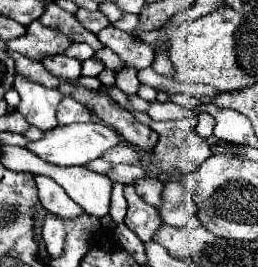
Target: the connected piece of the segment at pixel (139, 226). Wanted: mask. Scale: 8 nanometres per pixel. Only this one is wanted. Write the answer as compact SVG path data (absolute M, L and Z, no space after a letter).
M126 184L124 186L124 196L128 200L128 212L124 218L124 224L138 236L142 238L142 242L150 242L154 238L154 234L158 232L158 228L162 226L162 218L160 212L146 204L138 194L136 194L136 186L134 184Z

